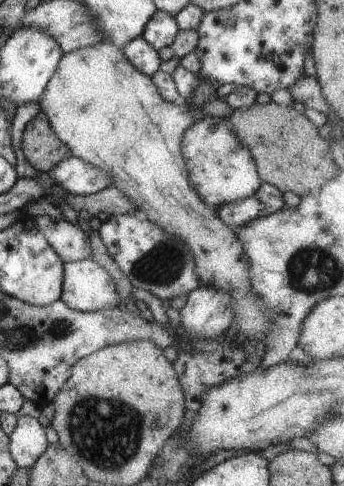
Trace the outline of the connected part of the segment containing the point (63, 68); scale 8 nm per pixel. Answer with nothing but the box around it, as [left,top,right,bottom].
[38,43,274,347]

